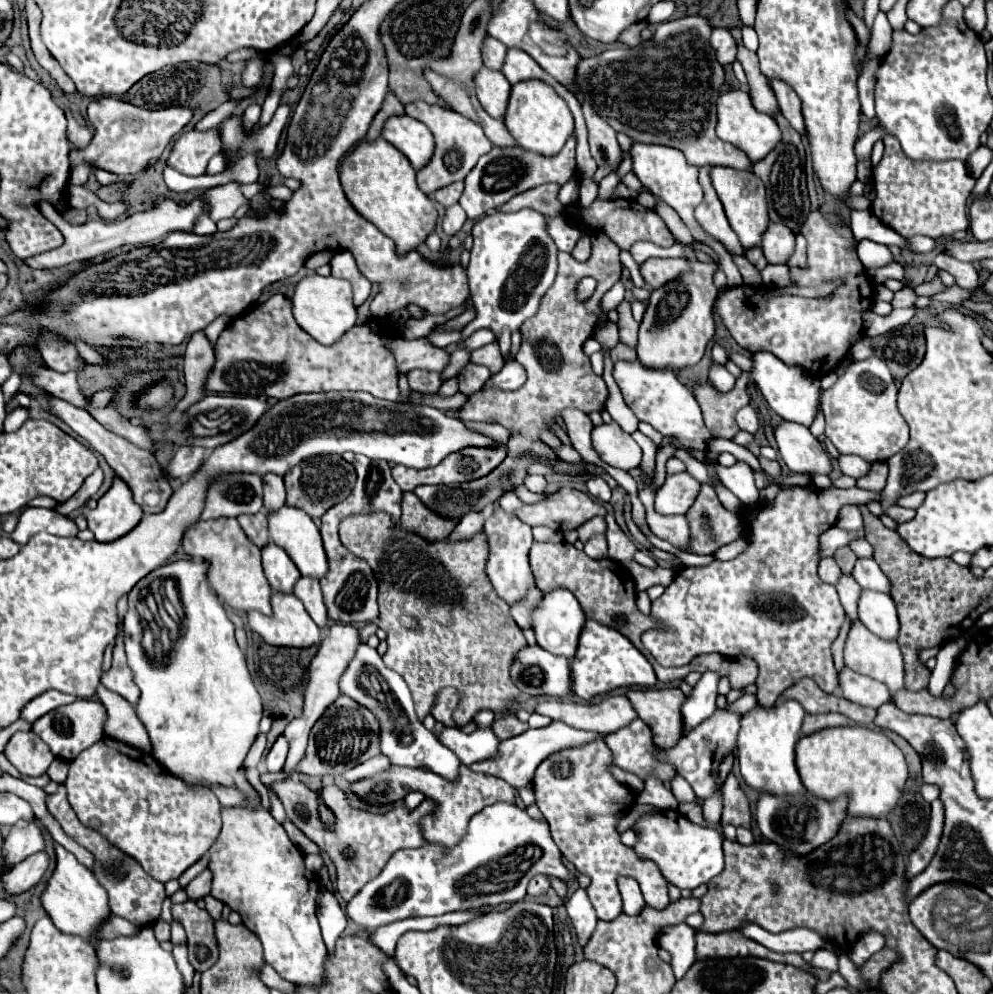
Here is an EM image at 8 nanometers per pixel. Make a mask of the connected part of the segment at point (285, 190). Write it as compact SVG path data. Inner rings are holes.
M280 184L280 186L270 186L268 188L268 192L270 192L270 196L272 198L278 198L278 200L284 200L284 202L288 202L290 198L292 198L292 190L288 188L288 186L284 186L284 184Z

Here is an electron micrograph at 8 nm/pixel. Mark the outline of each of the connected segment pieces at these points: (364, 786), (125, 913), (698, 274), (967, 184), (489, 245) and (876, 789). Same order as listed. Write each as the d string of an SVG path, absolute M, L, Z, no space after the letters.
M392 766L390 770L376 774L372 778L360 780L356 784L352 784L352 792L364 796L370 804L388 804L388 802L400 802L404 800L404 796L410 790L420 790L424 796L430 796L438 802L438 810L432 816L426 816L422 820L422 828L426 834L428 842L436 842L440 846L456 846L468 832L468 822L470 818L480 812L482 808L494 804L494 802L512 802L516 800L516 790L494 778L494 776L486 776L486 774L476 774L472 772L468 766L462 766L458 770L456 780L446 780L440 774L428 772L428 770L416 770L416 768L400 768L400 766Z
M60 786L60 790L58 790L56 794L48 796L46 804L48 804L48 812L60 822L60 826L64 828L64 832L96 856L98 866L94 866L94 876L96 876L98 882L108 890L112 914L122 916L122 918L130 920L130 922L136 924L136 926L154 924L156 918L158 918L158 914L160 914L160 910L162 910L162 902L166 900L164 884L158 882L158 880L154 880L152 876L148 876L136 860L132 860L130 856L126 856L126 854L122 854L120 850L116 850L114 846L110 846L98 832L86 828L86 826L76 818L74 810L68 806L66 788L64 788L64 786Z
M692 260L692 272L668 282L666 286L652 290L650 302L646 306L644 318L640 322L638 334L638 360L646 368L654 370L674 370L680 372L684 368L696 366L706 350L708 340L714 336L714 316L712 304L716 300L716 286L712 282L712 274L716 270L714 264L704 264Z
M886 134L884 156L878 166L872 168L872 184L876 198L872 202L872 212L882 224L898 232L900 236L930 236L930 238L952 238L954 232L968 228L966 202L976 178L968 172L966 164L960 160L950 162L914 162L906 158L900 142Z
M522 208L518 212L484 216L474 224L474 246L470 250L470 264L466 272L476 318L462 330L460 342L475 331L488 328L496 334L502 354L510 352L512 332L516 332L524 320L538 312L540 298L556 278L558 248L548 234L546 220L548 216L542 212Z
M866 726L824 728L802 736L796 750L798 770L806 790L826 802L846 796L848 816L884 818L898 806L908 780L908 764L902 750L882 732Z

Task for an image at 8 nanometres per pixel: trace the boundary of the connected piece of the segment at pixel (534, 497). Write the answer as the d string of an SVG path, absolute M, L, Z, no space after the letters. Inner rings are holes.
M524 485L514 488L513 492L522 500L525 504L533 504L546 500L546 494L535 494L530 492Z

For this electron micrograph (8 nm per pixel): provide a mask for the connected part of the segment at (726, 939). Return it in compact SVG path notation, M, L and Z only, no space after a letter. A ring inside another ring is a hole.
M736 930L726 932L698 932L696 934L696 958L736 958L736 956L760 956L766 960L786 962L794 964L796 968L808 970L808 962L800 954L776 954L766 950L764 946L758 946L758 942L738 934Z

